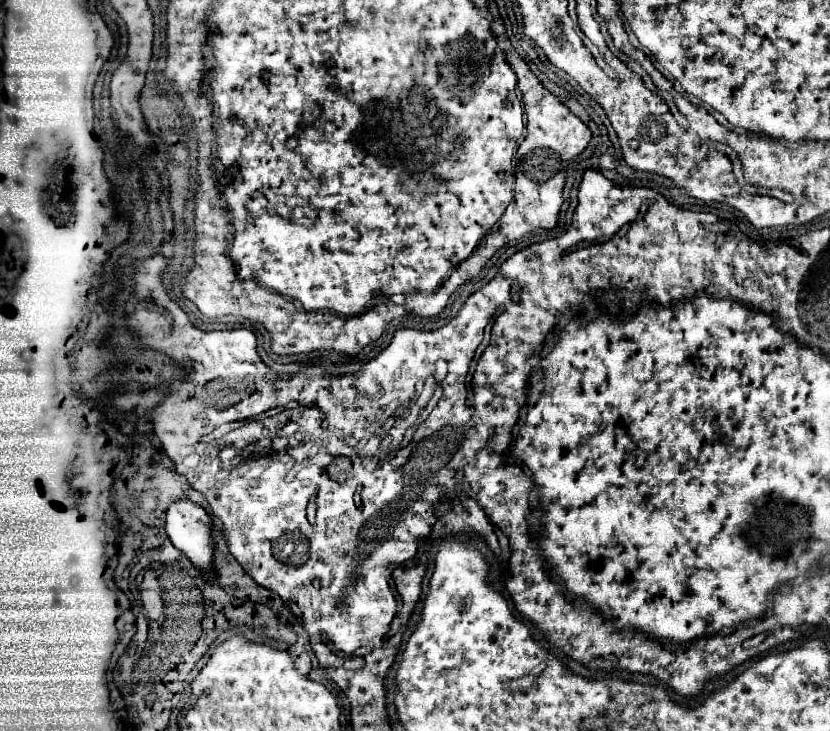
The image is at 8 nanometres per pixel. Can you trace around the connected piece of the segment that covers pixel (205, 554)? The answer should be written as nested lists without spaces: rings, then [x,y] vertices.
[[[174,500],[166,512],[166,534],[170,542],[192,560],[206,580],[216,576],[212,570],[210,516],[200,504]]]

